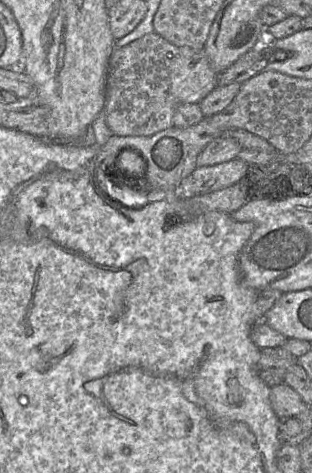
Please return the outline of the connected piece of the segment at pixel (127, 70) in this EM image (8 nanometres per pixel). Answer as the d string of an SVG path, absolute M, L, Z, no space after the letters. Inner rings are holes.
M155 31L144 35L143 37L132 41L131 43L123 46L122 48L115 48L110 57L108 64L108 75L106 82L106 101L105 101L105 111L106 111L106 122L107 125L114 135L118 136L151 136L159 131L167 129L173 126L173 115L175 109L178 105L183 103L197 103L205 98L214 88L217 87L218 74L213 70L209 62L208 57L204 49L196 50L188 46L176 46L162 36L160 36Z

